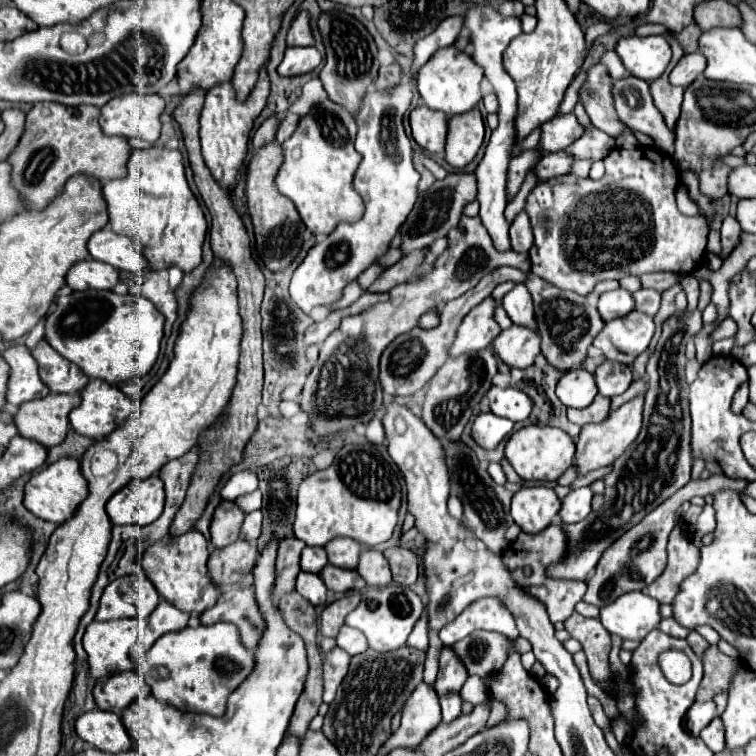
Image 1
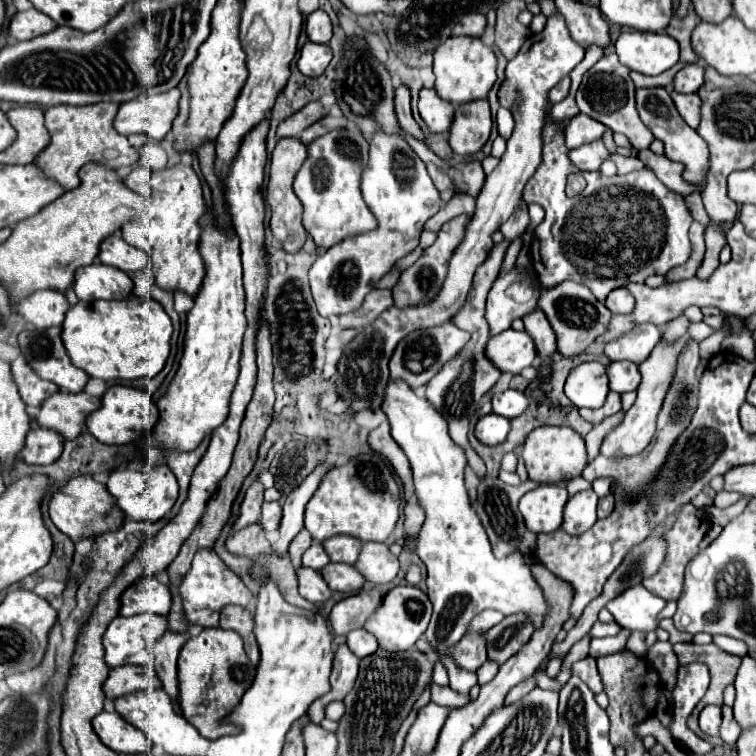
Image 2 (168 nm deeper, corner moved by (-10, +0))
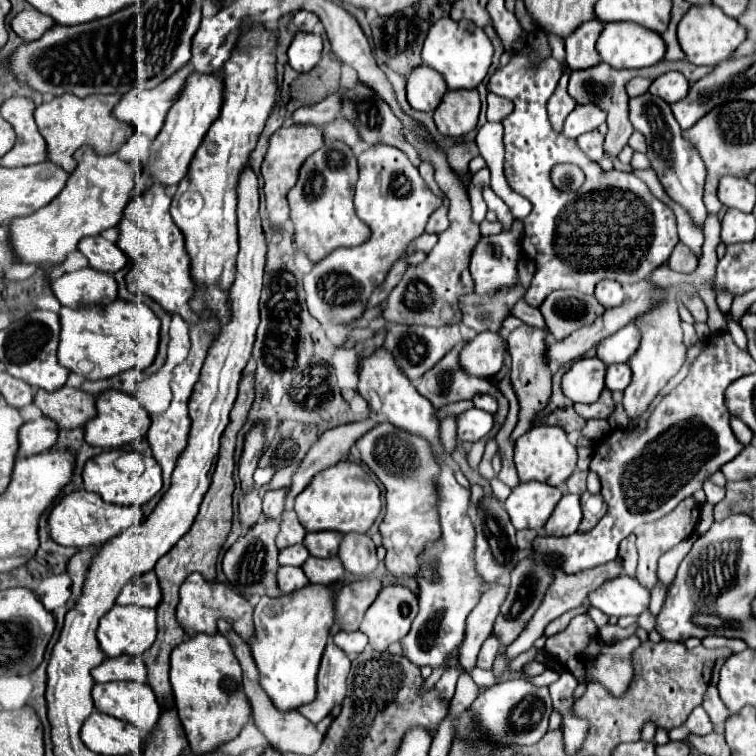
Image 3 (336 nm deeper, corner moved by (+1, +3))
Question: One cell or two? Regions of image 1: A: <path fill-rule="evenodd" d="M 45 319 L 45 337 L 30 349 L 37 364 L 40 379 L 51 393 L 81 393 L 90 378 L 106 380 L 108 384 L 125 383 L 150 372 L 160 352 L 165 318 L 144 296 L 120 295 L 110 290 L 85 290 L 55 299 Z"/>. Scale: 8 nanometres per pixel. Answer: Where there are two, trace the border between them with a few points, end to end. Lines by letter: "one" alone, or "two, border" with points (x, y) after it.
A: two, border (45, 337), (47, 343), (59, 355), (74, 363), (89, 378)

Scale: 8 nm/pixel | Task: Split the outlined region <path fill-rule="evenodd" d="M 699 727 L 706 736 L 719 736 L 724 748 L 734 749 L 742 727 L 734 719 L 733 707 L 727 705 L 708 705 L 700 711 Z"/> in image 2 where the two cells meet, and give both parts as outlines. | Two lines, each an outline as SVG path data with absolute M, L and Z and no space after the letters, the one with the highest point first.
M708 705L700 711L699 727L706 736L717 736L721 725L721 705Z
M721 705L721 725L717 736L721 738L724 748L730 746L734 749L741 733L742 727L734 719L733 707Z

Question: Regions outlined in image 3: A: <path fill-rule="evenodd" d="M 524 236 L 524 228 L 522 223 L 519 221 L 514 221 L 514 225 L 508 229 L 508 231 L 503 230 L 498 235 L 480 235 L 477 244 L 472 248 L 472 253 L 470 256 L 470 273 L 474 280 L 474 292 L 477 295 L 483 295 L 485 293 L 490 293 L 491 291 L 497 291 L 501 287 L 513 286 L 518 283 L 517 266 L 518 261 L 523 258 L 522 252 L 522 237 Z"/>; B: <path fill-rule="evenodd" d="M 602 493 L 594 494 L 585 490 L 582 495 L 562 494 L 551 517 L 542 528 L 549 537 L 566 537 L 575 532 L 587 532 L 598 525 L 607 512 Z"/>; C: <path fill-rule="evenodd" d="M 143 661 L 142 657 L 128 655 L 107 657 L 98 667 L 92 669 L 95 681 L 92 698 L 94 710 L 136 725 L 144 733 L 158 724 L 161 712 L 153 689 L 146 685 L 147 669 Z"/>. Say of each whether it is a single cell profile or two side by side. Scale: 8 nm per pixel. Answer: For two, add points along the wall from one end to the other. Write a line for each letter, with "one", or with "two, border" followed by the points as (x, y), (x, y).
A: one
B: two, border (580, 495), (581, 517), (577, 527), (578, 531)
C: two, border (95, 682), (135, 680), (145, 683)

